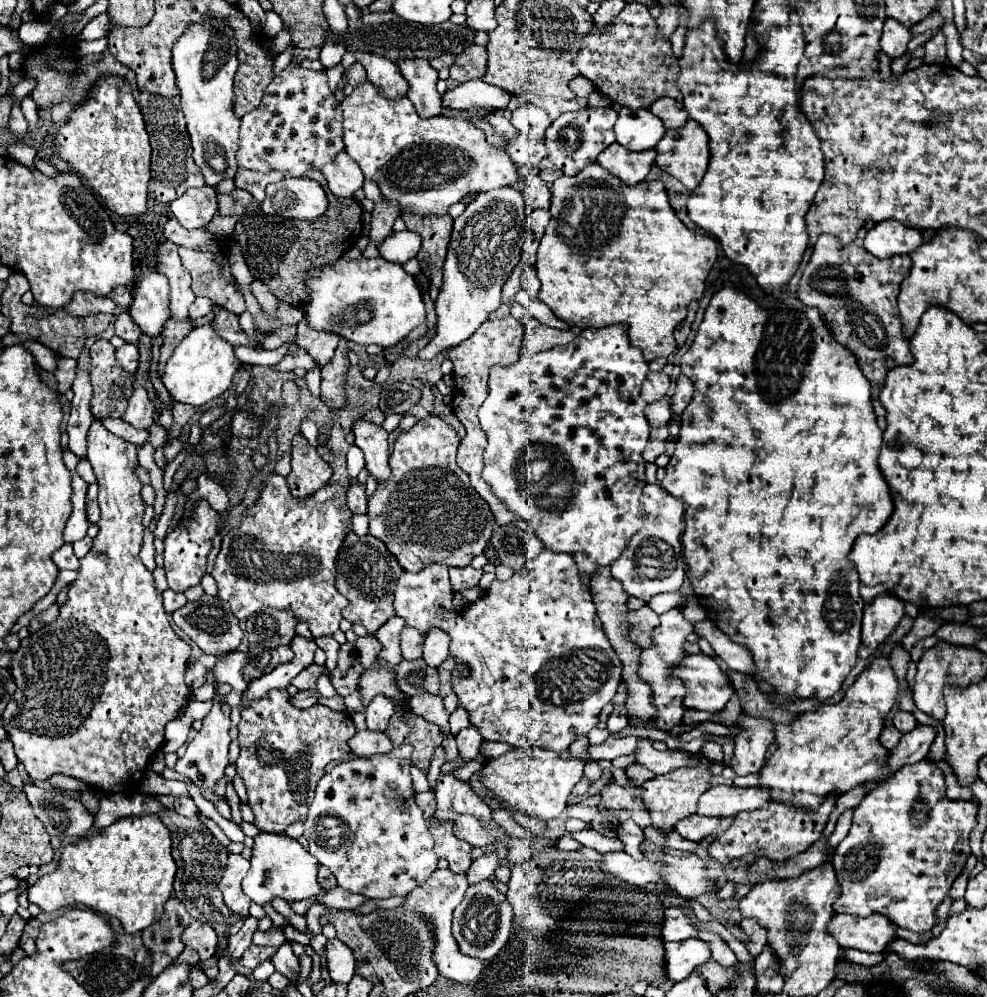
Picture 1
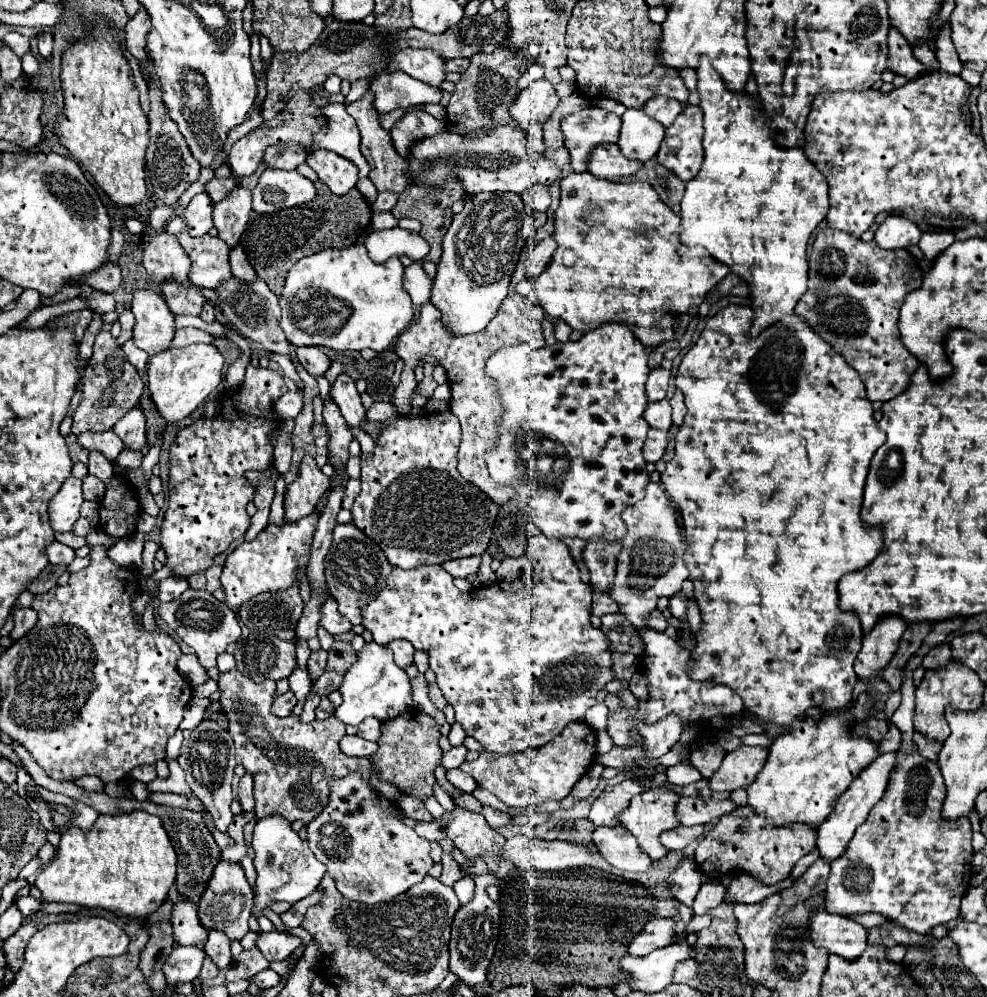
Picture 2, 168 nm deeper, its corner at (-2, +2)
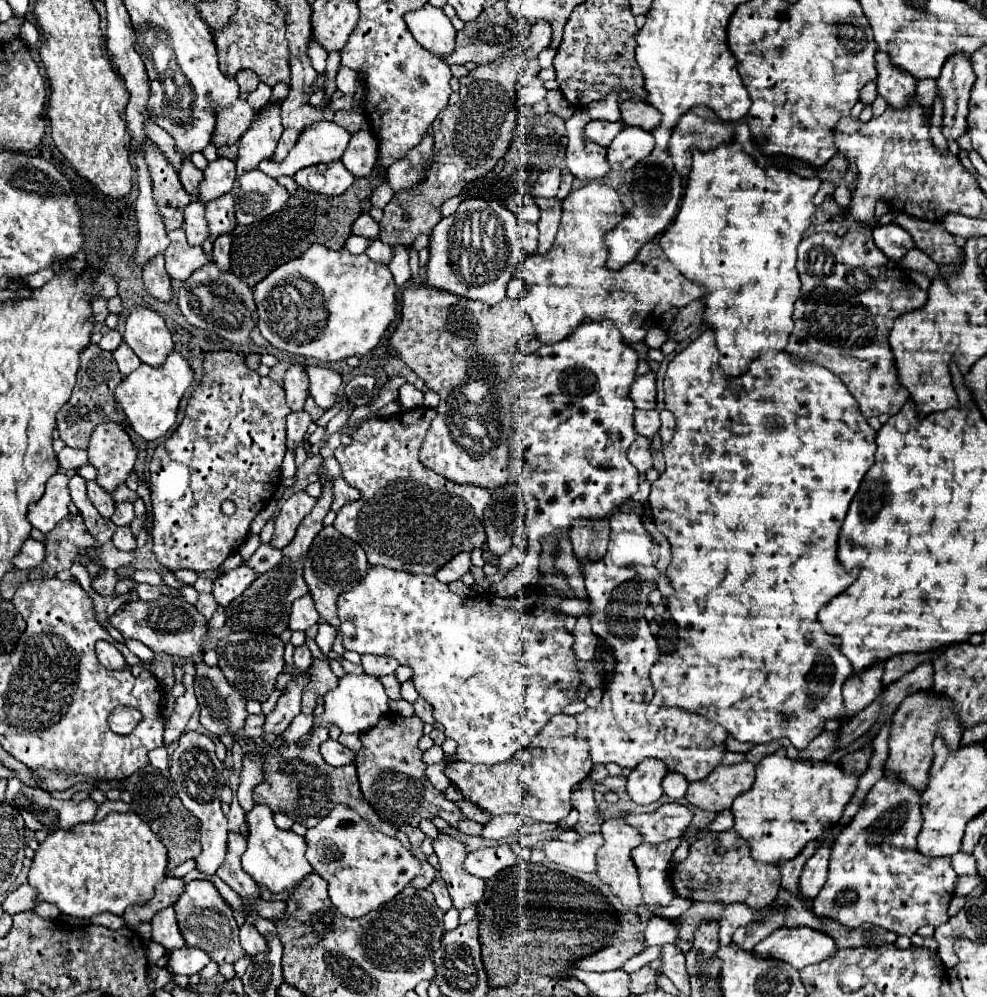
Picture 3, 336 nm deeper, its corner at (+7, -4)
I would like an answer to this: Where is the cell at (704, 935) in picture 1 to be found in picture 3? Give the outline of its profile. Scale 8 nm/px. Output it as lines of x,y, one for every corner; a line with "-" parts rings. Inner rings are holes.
680,840
662,842
658,846
640,844
632,850
632,862
640,876
640,888
648,904
668,906
674,898
674,890
670,890
670,880
666,878
668,862
672,852
678,848

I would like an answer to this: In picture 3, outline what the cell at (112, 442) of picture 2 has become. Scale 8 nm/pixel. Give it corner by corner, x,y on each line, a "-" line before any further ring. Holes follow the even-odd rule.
64,446
56,454
56,462
58,462
58,468
64,468
64,470
72,468
72,470
76,470
78,466
88,464
88,454
86,454
86,450
74,450
74,448

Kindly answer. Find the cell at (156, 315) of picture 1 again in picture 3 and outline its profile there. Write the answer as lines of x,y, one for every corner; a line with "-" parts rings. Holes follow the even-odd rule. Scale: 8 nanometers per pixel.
136,308
128,316
124,342
144,364
152,368
162,366
168,354
174,350
170,330
166,328
162,316
148,308

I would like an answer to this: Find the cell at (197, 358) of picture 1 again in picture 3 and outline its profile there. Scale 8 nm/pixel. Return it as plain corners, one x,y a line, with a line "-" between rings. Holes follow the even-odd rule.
172,352
166,358
164,366
160,366
160,368
140,364
114,390
114,400
118,402
118,408
124,414
120,426
132,428
146,442
162,438
176,422
178,402
190,384
192,384
192,368
188,366
188,360
182,358
178,352

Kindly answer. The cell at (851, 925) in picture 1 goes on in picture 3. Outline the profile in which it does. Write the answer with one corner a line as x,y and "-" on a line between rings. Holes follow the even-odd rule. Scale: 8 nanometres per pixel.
798,926
798,928
778,928
768,938
760,940
754,948
756,958
774,958
790,964
796,970
802,970
808,964
818,964
830,954
836,946
828,934
818,930

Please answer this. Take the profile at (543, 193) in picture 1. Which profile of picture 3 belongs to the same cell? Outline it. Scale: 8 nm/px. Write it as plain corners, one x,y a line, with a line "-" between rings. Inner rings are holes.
514,194
504,202
504,206
508,210
512,210
520,222
538,222
538,218
540,218
538,206
530,194
526,194
526,196

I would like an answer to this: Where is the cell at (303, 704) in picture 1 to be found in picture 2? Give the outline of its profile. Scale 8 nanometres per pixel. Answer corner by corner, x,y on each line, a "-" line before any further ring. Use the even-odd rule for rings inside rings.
289,690
289,692
285,692
285,694
281,694
281,696
275,698
275,708
273,708
273,712
275,712
277,716
289,716
289,714
293,714
295,704
297,704
295,694

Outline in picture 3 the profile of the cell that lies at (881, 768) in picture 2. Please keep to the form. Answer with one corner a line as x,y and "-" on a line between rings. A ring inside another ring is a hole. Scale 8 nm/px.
824,842
816,854
804,864
804,870
800,874
800,898
802,900
814,900
818,896
818,892
822,890
824,882
826,882
826,874
828,874
828,858
830,858
830,850
832,850
832,842

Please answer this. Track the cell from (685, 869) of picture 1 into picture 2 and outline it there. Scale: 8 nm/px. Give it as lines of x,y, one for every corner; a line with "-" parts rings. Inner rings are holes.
599,826
593,832
591,842
607,864
629,872
651,872
659,866
659,860
651,860
637,844
637,838
623,826

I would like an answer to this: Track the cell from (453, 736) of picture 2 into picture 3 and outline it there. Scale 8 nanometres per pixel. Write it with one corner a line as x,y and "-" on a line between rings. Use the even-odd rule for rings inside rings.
432,746
430,750
426,750
424,752
424,764
438,764
438,762
442,762
444,760
444,752
442,752
442,748
440,746

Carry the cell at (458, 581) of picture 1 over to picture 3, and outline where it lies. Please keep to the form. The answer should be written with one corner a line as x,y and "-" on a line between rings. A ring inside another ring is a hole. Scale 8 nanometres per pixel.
460,552
456,558
452,558
442,570
436,572
436,578
444,584
450,584
454,580
460,580
468,570
470,570
472,562
470,562
470,554
468,552

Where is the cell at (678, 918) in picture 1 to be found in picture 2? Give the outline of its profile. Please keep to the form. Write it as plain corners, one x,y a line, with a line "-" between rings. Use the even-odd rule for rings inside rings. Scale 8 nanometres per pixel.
653,918
645,924
643,932
635,936
635,940
629,946
631,956
647,956
655,948
673,944
677,938
675,932
675,920
673,918

